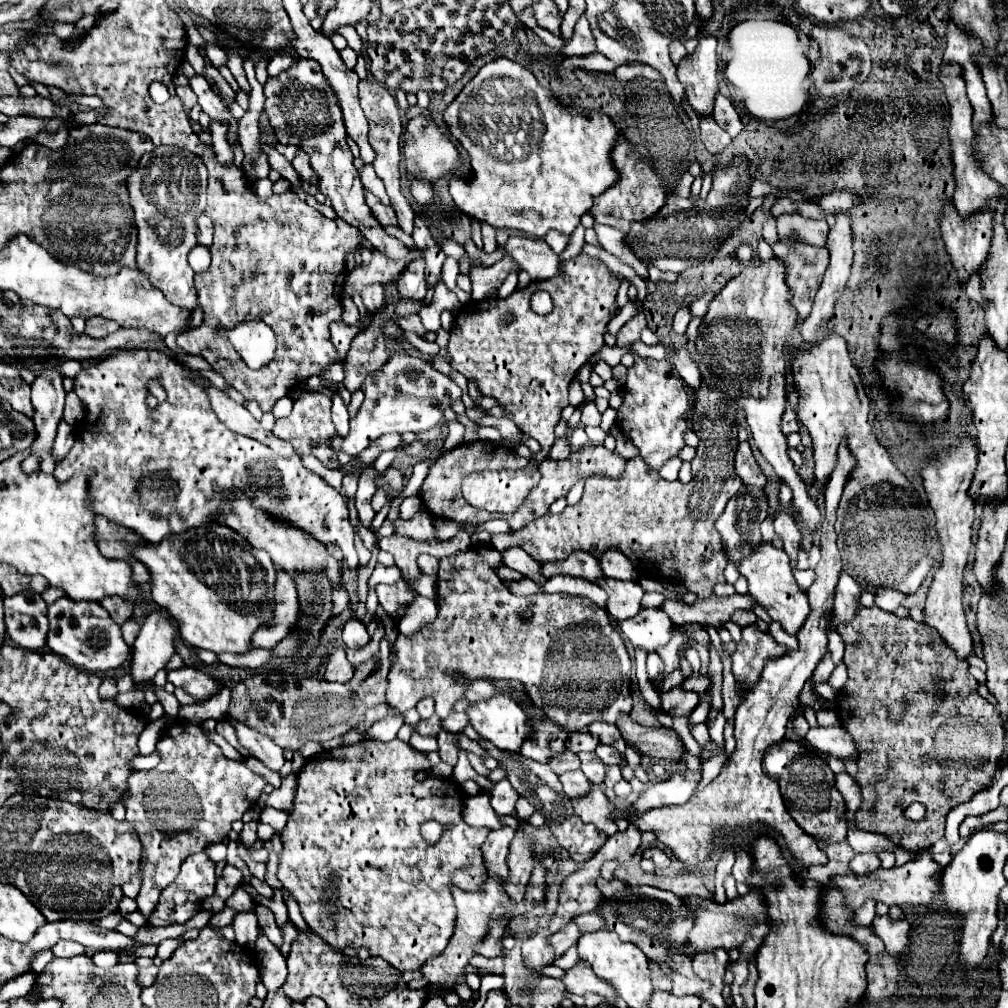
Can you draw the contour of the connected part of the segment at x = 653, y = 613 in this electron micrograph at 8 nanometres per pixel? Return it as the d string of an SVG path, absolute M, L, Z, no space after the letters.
M641 608L637 616L619 622L619 630L629 638L633 646L641 646L647 652L655 652L671 638L671 620L659 608Z

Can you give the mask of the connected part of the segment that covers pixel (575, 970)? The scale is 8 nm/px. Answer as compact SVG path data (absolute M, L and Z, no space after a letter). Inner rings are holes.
M579 960L571 970L565 972L561 976L561 982L565 984L565 990L575 996L583 996L585 992L597 992L597 994L605 996L607 1000L617 998L615 990L609 984L605 984L603 980L599 980L595 976L595 972L589 968L589 964L585 964L583 960Z

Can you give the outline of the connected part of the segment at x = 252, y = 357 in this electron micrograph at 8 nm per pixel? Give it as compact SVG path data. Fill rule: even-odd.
M243 322L233 330L225 330L223 338L227 338L245 364L253 370L265 366L275 354L275 334L263 322Z

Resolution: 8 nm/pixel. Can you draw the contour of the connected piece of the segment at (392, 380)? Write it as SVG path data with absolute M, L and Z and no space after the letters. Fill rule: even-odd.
M395 352L387 364L383 364L381 370L369 374L361 386L365 400L357 412L355 418L351 418L351 428L347 436L335 434L329 444L333 444L335 450L341 450L345 454L357 456L361 450L369 446L375 438L389 434L389 432L423 432L439 422L443 422L443 410L451 406L453 400L461 398L461 388L447 378L445 374L437 372L429 362L423 362L419 358L411 358L405 352Z

